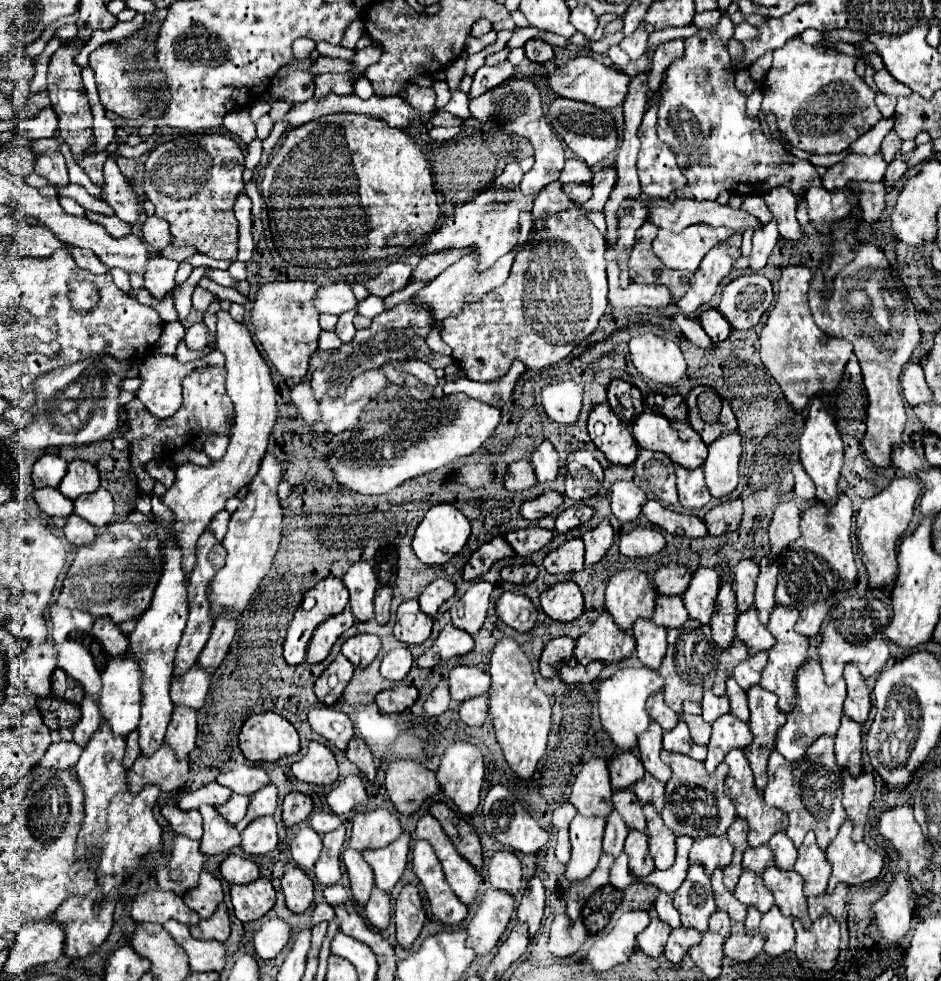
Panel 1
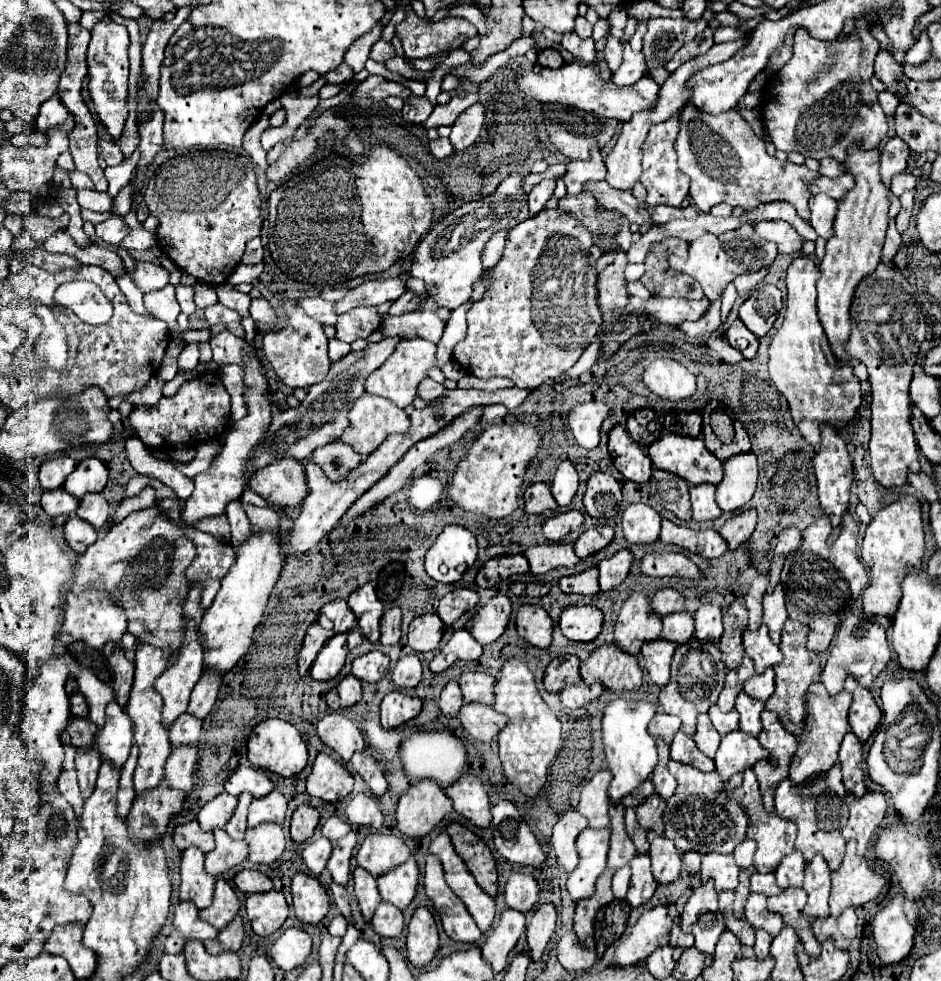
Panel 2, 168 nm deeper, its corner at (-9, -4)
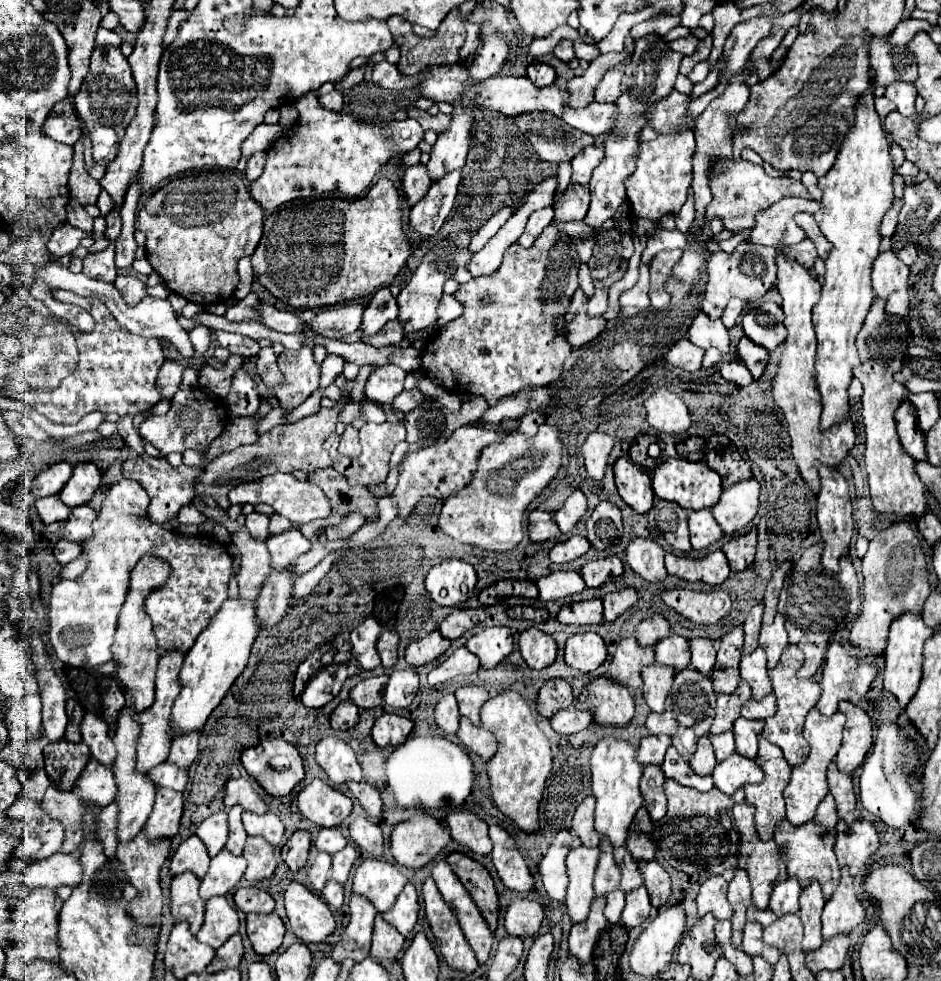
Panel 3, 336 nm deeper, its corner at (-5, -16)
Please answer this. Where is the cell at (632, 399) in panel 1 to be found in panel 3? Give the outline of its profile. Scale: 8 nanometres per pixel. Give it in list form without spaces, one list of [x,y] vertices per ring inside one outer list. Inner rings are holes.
[[[647,434],[637,436],[633,440],[633,444],[629,448],[629,458],[633,460],[633,464],[637,464],[637,466],[641,466],[645,470],[653,470],[655,468],[657,462],[647,454],[649,444],[653,444],[653,442],[657,442],[657,436],[647,436]]]

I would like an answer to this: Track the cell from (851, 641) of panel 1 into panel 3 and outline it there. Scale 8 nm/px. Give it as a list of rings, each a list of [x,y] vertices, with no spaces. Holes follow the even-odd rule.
[[[831,644],[825,662],[823,662],[823,674],[821,674],[821,698],[817,702],[817,710],[825,716],[831,716],[837,710],[837,704],[841,700],[849,700],[851,704],[859,704],[863,696],[867,694],[873,678],[877,676],[877,664],[873,658],[851,658],[847,656],[845,648],[841,644]]]

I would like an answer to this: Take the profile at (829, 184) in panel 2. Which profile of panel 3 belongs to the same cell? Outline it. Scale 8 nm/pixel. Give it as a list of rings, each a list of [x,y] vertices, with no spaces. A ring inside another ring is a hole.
[[[783,198],[781,202],[773,204],[765,212],[757,216],[757,224],[751,228],[749,242],[761,246],[789,246],[797,244],[806,234],[793,219],[797,212],[813,214],[819,210],[817,200],[803,200],[803,198]]]

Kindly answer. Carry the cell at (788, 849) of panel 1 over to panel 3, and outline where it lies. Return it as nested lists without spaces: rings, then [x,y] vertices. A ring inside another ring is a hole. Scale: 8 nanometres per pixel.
[[[787,878],[785,882],[779,882],[771,894],[769,900],[769,908],[777,914],[777,916],[785,916],[785,914],[797,914],[799,912],[799,894],[801,894],[801,886],[797,880]]]

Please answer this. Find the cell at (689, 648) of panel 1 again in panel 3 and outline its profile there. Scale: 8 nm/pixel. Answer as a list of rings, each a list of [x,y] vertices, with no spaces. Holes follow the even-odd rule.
[[[683,670],[675,674],[675,682],[673,682],[673,690],[667,696],[665,702],[665,712],[655,714],[651,712],[645,720],[645,726],[649,730],[649,734],[667,734],[673,740],[673,746],[677,748],[677,752],[689,760],[691,754],[697,748],[697,740],[699,736],[709,732],[709,726],[713,722],[715,716],[715,700],[717,694],[711,686],[711,678],[699,676],[695,670]]]

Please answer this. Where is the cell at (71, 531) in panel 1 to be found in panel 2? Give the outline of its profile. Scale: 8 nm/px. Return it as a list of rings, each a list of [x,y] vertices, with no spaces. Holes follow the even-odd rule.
[[[75,514],[69,516],[69,520],[65,522],[63,528],[65,528],[63,530],[65,532],[65,540],[79,554],[85,552],[87,546],[97,540],[97,530],[91,524],[87,524],[85,520],[79,520],[79,516],[75,516]]]

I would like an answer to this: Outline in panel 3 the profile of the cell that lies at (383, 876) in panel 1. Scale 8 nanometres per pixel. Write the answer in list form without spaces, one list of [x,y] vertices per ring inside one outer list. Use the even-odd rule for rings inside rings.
[[[405,884],[403,892],[399,894],[395,906],[391,908],[391,912],[387,912],[387,916],[383,916],[397,932],[401,932],[405,938],[411,936],[415,922],[419,918],[419,900],[417,900],[417,892],[413,884]]]

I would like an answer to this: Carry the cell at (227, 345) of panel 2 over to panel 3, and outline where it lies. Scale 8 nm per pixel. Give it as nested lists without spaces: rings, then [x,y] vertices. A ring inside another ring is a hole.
[[[239,368],[233,376],[233,386],[225,398],[225,404],[231,416],[251,416],[259,408],[259,392],[255,382],[247,376],[243,368]]]

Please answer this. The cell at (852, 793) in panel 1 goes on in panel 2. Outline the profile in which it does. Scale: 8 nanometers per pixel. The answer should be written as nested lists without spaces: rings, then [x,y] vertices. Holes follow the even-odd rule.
[[[865,792],[861,798],[849,794],[845,798],[849,806],[849,820],[843,828],[845,840],[857,840],[859,852],[867,850],[867,844],[873,836],[873,832],[879,828],[885,812],[887,802],[883,792]]]

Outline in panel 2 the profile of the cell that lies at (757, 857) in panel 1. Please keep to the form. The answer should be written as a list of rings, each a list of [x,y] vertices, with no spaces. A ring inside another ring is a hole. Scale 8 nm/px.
[[[753,872],[751,874],[751,892],[761,892],[765,896],[779,894],[781,888],[775,880],[775,872]]]

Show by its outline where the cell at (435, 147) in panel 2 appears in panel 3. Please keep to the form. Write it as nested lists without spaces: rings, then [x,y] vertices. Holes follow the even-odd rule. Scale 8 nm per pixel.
[[[415,164],[405,170],[403,178],[403,194],[405,194],[405,204],[411,208],[415,206],[429,190],[431,180],[427,176],[427,168],[423,164]]]

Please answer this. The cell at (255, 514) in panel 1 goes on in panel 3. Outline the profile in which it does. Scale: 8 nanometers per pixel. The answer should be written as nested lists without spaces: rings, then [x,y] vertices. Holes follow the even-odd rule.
[[[225,600],[223,608],[215,614],[215,620],[211,620],[211,624],[197,636],[191,652],[185,656],[179,672],[181,692],[175,698],[169,718],[171,738],[191,734],[205,726],[211,712],[219,706],[235,678],[243,672],[257,632],[259,626],[255,624],[255,604],[243,600]]]

